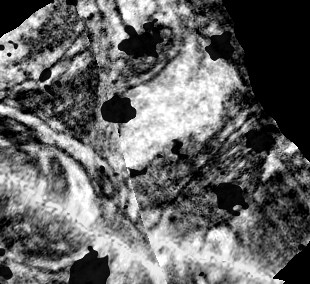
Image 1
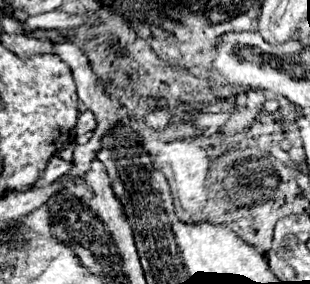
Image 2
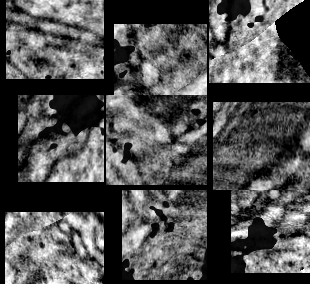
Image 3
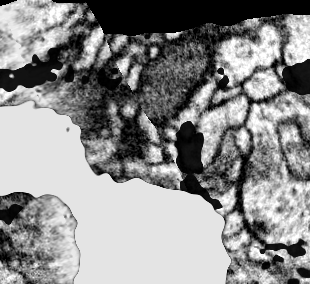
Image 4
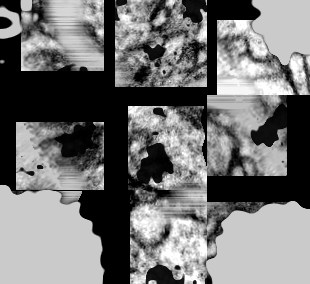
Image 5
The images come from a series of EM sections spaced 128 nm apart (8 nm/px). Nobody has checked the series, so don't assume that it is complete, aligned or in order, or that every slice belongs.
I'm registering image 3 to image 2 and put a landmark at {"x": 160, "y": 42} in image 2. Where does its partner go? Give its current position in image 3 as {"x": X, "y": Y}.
{"x": 258, "y": 168}

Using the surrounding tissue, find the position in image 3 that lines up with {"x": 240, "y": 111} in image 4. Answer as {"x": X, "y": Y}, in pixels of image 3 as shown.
{"x": 40, "y": 151}

